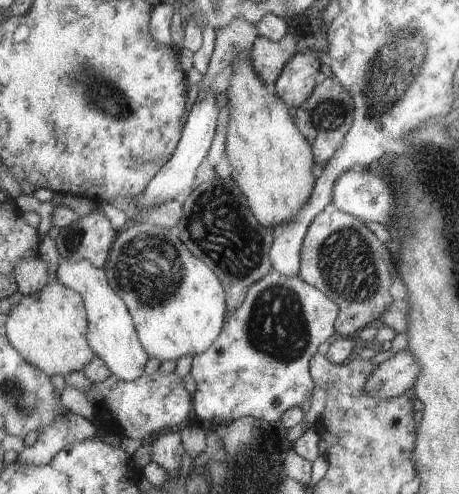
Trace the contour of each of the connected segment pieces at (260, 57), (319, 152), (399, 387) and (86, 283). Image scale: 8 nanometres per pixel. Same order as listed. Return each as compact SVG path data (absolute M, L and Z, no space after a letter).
M287 32L279 42L269 40L269 38L257 38L253 46L253 62L259 74L275 86L287 68L287 64L299 54L297 44L299 44L299 32Z
M325 78L315 88L315 94L311 94L311 98L307 98L307 102L303 102L303 106L297 108L295 122L299 124L299 128L303 130L303 134L307 136L307 140L315 150L315 166L319 164L325 168L325 164L329 164L329 160L347 144L345 142L347 134L355 122L353 94L337 78Z
M397 352L395 358L379 364L365 386L365 394L377 400L391 400L411 394L419 378L417 358L411 352Z
M61 260L57 278L61 284L85 296L87 314L89 314L89 344L95 350L95 354L107 362L113 376L121 378L123 382L139 382L143 378L151 354L147 352L147 348L139 338L139 330L135 324L135 316L131 314L131 308L127 308L121 296L109 286L111 282L109 272L95 268L89 260L85 262Z

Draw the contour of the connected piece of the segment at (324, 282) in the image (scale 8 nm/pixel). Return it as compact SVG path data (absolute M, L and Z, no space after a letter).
M323 210L309 228L301 252L301 278L325 294L339 306L341 314L335 322L337 336L355 338L369 322L379 320L393 302L389 288L393 284L393 256L387 246L361 222L361 218L343 210Z

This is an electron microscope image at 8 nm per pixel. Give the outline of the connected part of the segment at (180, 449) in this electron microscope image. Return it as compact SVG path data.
M165 432L165 434L157 434L151 438L151 460L161 464L163 468L167 468L173 476L179 476L181 470L181 462L183 462L183 454L185 454L185 446L181 440L181 432Z

